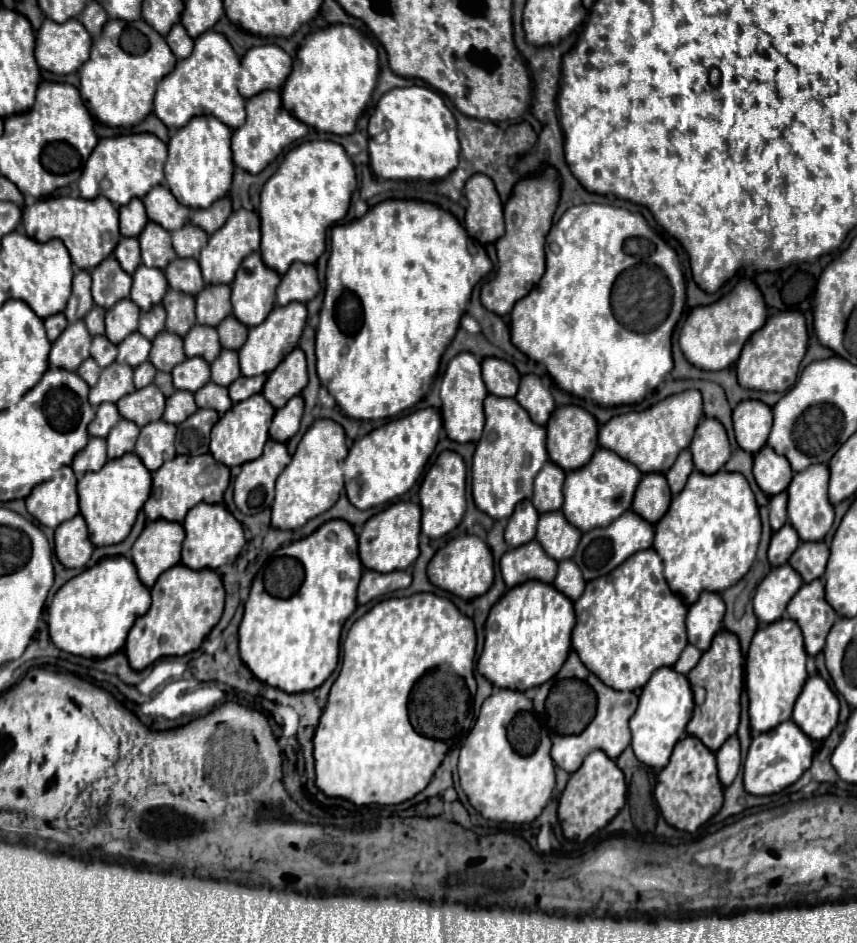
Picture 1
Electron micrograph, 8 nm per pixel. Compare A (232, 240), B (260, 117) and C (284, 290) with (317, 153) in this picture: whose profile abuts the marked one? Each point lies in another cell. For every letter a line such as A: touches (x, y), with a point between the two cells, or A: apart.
A: touches (259, 230)
B: touches (294, 144)
C: touches (297, 261)

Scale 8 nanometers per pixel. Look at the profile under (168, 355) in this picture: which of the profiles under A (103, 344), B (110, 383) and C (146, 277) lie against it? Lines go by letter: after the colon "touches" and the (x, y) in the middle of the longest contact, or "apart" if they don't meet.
A: apart
B: apart
C: apart

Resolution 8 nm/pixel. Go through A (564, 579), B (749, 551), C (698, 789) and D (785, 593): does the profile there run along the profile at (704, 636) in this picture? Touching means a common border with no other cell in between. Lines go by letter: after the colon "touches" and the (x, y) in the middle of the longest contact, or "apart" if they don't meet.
A: apart
B: touches (701, 593)
C: apart
D: apart

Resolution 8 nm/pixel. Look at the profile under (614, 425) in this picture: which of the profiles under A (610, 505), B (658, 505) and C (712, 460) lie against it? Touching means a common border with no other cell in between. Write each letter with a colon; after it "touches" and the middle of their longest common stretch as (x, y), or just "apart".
A: touches (622, 457)
B: touches (654, 471)
C: touches (694, 432)

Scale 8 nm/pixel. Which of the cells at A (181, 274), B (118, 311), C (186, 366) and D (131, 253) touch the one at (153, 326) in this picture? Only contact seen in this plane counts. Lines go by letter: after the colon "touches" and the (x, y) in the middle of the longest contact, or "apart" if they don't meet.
A: apart
B: touches (138, 320)
C: apart
D: apart

